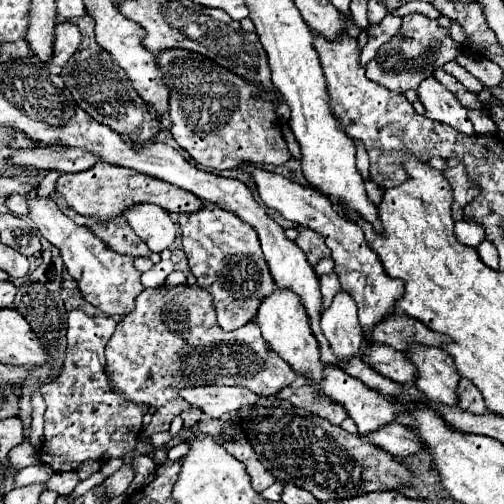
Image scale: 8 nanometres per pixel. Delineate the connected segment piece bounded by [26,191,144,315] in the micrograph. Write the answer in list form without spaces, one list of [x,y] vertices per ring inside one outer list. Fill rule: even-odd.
[[[30,191],[26,195],[26,201],[30,205],[30,217],[38,225],[42,237],[46,237],[54,247],[60,249],[64,267],[70,277],[78,281],[82,297],[106,315],[128,315],[134,309],[136,297],[144,291],[140,283],[140,271],[134,267],[134,259],[108,251],[108,247],[104,247],[104,243],[96,235],[92,235],[92,231],[76,225],[70,217],[60,213],[52,199],[40,199],[36,197],[36,191]],[[110,277],[112,283],[108,283]]]

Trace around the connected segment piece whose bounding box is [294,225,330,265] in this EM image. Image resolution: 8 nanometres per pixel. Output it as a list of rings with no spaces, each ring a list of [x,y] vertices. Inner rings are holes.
[[[296,225],[296,229],[298,229],[298,237],[294,239],[294,243],[306,253],[306,257],[312,265],[316,265],[324,257],[330,257],[330,251],[328,251],[324,239],[316,231],[300,227],[300,225]]]

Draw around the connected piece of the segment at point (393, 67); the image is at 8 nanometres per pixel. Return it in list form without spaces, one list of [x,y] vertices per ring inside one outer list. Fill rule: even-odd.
[[[406,15],[402,17],[400,31],[386,41],[378,49],[376,57],[366,65],[366,77],[390,91],[404,93],[408,89],[418,89],[422,79],[430,77],[434,69],[454,61],[458,53],[462,53],[460,43],[452,41],[448,31],[440,27],[436,19],[428,19],[424,15]]]

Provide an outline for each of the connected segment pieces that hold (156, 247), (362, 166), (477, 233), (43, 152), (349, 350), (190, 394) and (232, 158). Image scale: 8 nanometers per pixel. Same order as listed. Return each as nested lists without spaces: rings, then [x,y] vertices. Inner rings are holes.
[[[136,205],[124,213],[124,219],[154,253],[162,253],[176,239],[176,225],[170,213],[156,205]]]
[[[354,141],[356,143],[356,167],[358,167],[358,171],[360,171],[360,175],[364,177],[364,179],[368,179],[368,153],[366,153],[366,149],[362,147],[362,143],[360,141]]]
[[[456,221],[454,235],[462,245],[476,247],[484,239],[484,231],[480,231],[478,223],[468,223],[468,221]]]
[[[38,147],[36,151],[20,151],[12,157],[12,163],[20,163],[30,169],[56,169],[60,173],[78,173],[94,167],[100,161],[98,155],[86,149],[60,149],[60,147]]]
[[[338,291],[330,307],[322,315],[322,331],[330,341],[332,351],[344,361],[356,355],[364,343],[362,327],[358,323],[358,307],[346,291]]]
[[[190,387],[180,391],[180,397],[186,399],[190,405],[200,407],[210,417],[220,417],[224,413],[238,411],[242,405],[256,403],[256,395],[244,391],[242,387]]]
[[[164,51],[158,55],[158,61],[164,73],[164,83],[170,89],[170,131],[198,165],[224,171],[238,169],[242,165],[284,165],[290,159],[290,153],[286,153],[286,141],[280,137],[280,125],[274,123],[276,103],[254,97],[260,91],[256,85],[242,81],[238,75],[232,75],[228,69],[212,63],[210,59],[194,57],[190,51]]]

